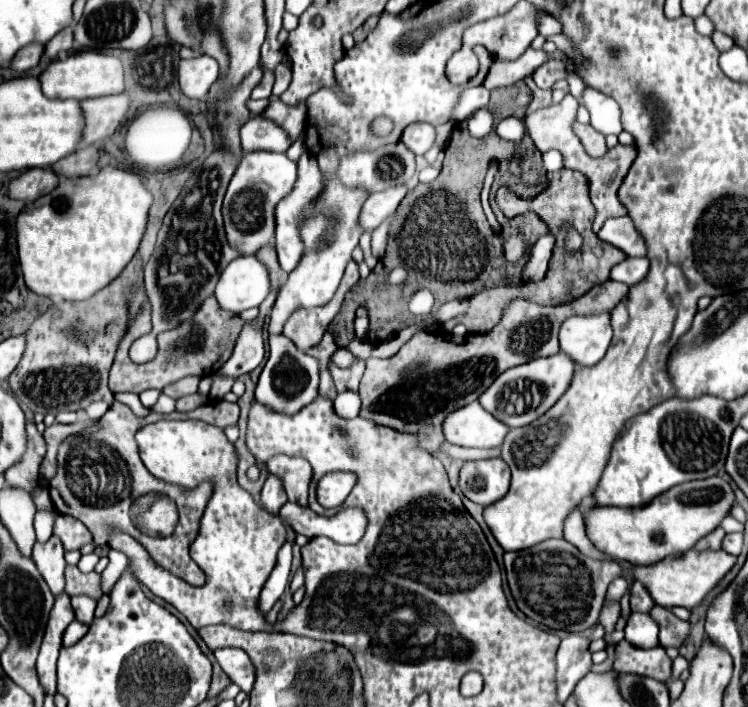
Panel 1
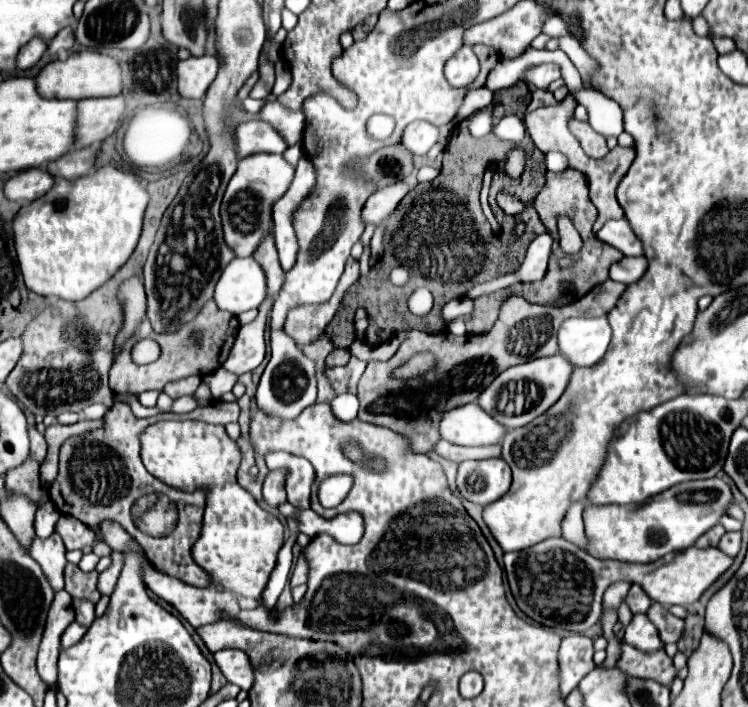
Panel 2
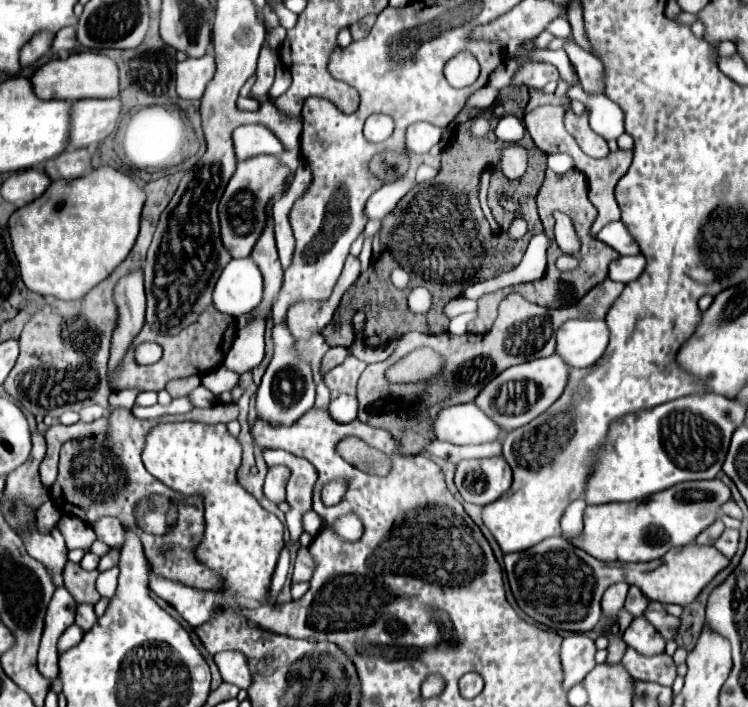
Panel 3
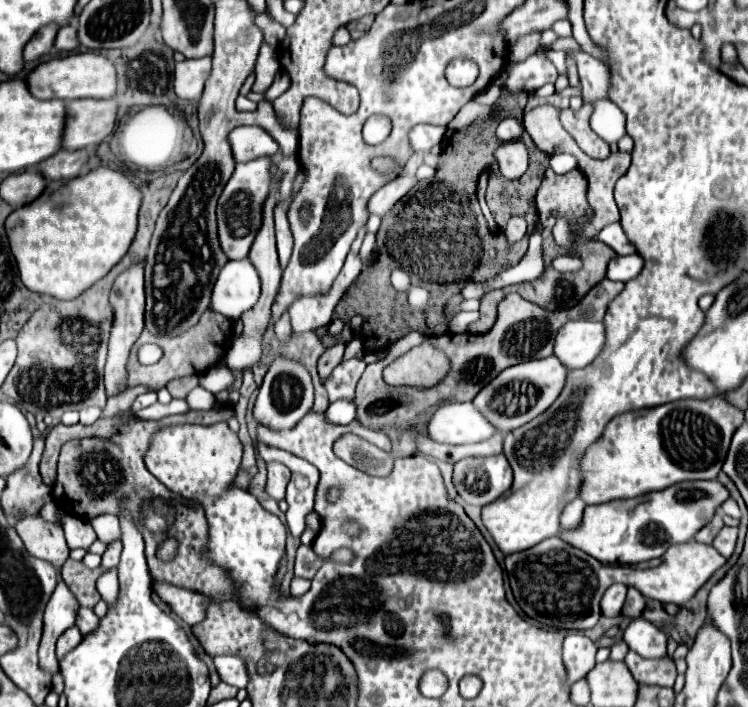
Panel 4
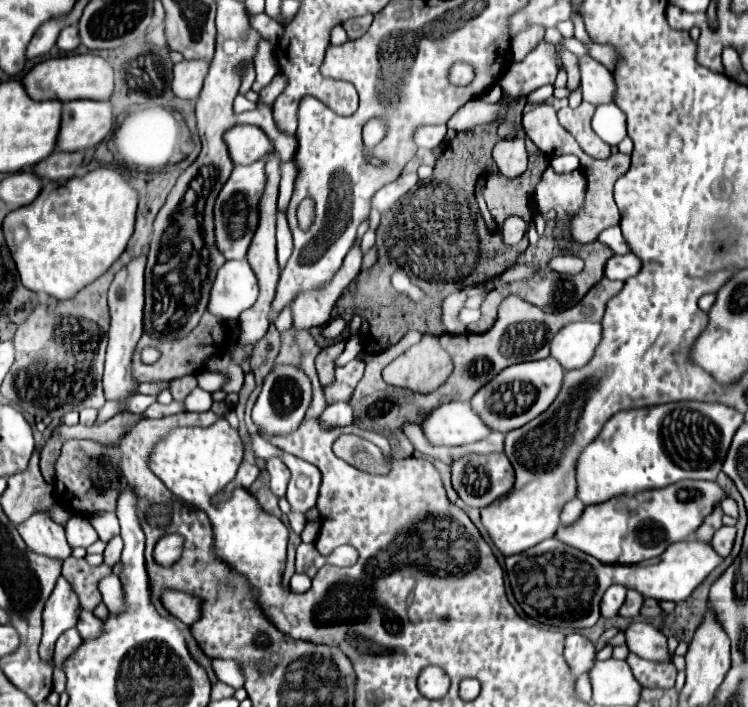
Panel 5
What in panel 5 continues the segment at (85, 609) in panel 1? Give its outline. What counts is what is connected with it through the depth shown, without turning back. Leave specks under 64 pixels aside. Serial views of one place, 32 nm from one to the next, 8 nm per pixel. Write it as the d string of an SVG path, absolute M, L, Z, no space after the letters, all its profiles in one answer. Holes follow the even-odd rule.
M82 610L76 628L78 628L78 632L80 632L80 636L82 636L84 640L96 638L96 634L98 634L100 628L102 628L102 620L98 620L90 610Z

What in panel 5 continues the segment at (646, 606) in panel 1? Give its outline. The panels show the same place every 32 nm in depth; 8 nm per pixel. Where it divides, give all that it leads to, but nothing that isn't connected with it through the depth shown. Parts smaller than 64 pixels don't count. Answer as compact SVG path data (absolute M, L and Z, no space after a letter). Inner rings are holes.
M628 590L626 602L624 602L624 606L620 608L618 614L624 616L624 618L636 618L640 614L642 604L644 604L644 596L640 592L636 592L636 590Z

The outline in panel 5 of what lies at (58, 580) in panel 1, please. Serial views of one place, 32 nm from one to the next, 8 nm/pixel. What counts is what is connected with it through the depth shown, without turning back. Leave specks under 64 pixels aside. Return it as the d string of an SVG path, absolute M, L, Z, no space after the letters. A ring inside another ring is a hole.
M44 512L32 514L28 520L16 526L22 540L28 544L28 550L56 558L66 560L72 554L72 548L66 542L64 528L50 520Z

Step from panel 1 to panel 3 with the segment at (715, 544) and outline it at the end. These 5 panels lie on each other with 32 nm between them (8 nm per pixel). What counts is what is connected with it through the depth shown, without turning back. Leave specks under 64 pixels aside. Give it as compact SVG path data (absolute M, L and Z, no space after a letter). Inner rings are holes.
M716 520L716 524L712 524L710 528L706 528L704 534L700 534L700 536L696 538L696 544L700 544L700 546L710 546L710 544L714 544L714 542L720 538L722 532L724 532L724 524L722 524L720 520Z

